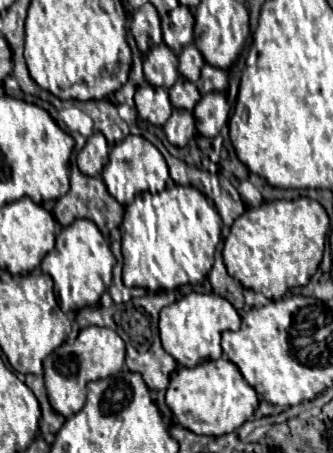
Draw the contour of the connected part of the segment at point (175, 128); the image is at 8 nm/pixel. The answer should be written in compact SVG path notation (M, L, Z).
M174 110L172 116L168 118L168 122L164 124L164 132L170 144L182 148L188 144L190 138L194 138L196 128L194 128L194 116L192 112L184 112L184 110Z

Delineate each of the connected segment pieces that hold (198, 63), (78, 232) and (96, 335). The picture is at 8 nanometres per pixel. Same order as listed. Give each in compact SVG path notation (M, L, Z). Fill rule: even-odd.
M190 44L190 46L186 46L182 50L182 54L178 56L178 62L180 62L178 70L180 70L180 74L184 78L188 78L192 82L196 82L200 78L200 70L204 66L204 58L200 56L200 52L198 52L198 48L194 44Z
M80 218L74 220L70 226L62 228L62 232L56 236L56 252L60 254L60 270L50 272L50 276L54 276L54 288L60 308L64 308L64 312L70 314L84 306L98 304L100 296L108 290L112 282L112 266L116 258L110 252L110 246L96 228L96 224Z
M90 326L80 330L78 338L72 344L64 342L44 360L42 376L44 376L44 386L46 386L46 396L50 406L64 418L74 416L84 406L86 384L120 372L124 366L124 358L126 358L124 340L114 330L100 328L100 326Z

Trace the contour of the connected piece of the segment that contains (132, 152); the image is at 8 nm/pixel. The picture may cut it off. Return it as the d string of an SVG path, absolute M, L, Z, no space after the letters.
M128 134L120 144L112 148L110 162L101 175L108 192L124 206L130 204L138 192L147 191L152 194L161 192L170 178L167 163L156 146L152 146L146 138L132 134Z

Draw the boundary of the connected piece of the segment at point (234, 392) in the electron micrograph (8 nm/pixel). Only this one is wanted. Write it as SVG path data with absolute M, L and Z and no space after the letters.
M226 356L218 360L206 360L196 368L176 368L170 376L166 390L166 404L174 414L174 422L204 436L222 436L240 428L254 416L258 406L256 390L240 376L236 364Z

